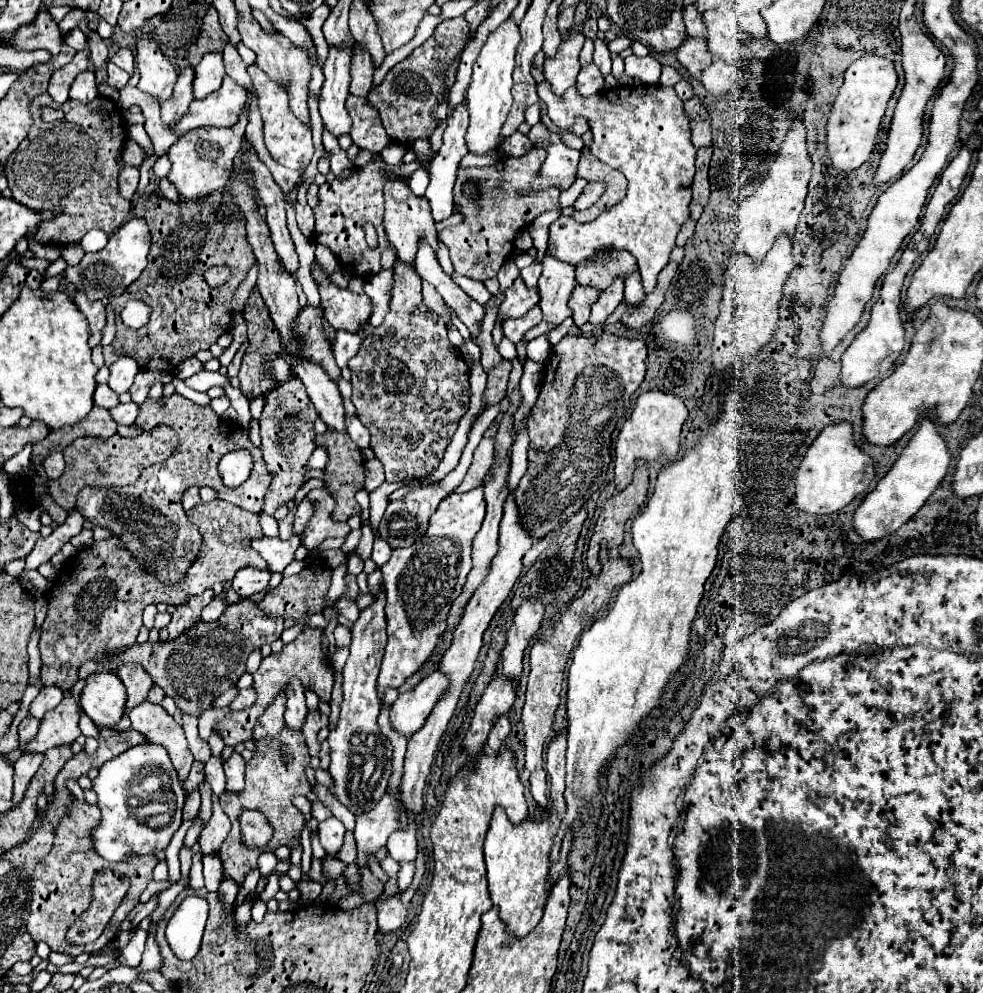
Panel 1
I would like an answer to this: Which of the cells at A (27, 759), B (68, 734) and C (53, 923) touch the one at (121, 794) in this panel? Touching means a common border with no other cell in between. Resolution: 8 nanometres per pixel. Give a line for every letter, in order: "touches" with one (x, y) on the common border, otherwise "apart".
A: apart
B: apart
C: touches (99, 853)

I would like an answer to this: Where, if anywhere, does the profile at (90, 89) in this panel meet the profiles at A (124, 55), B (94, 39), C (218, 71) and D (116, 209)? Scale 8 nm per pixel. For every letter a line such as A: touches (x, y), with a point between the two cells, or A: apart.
A: apart
B: touches (94, 75)
C: apart
D: touches (83, 102)

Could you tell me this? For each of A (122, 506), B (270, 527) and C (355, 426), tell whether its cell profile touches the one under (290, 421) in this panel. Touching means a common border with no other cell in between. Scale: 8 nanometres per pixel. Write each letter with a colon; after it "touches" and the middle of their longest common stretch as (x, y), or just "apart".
A: touches (268, 475)
B: touches (267, 513)
C: apart

